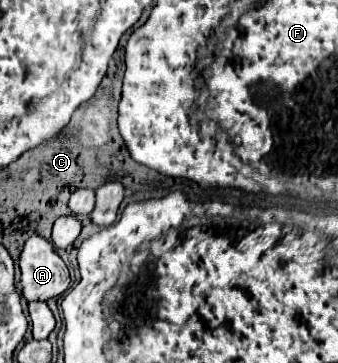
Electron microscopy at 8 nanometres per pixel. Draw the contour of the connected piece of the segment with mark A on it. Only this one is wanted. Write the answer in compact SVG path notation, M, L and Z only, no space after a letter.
M39 235L27 239L21 259L21 293L27 301L49 301L69 287L69 271L53 245Z

